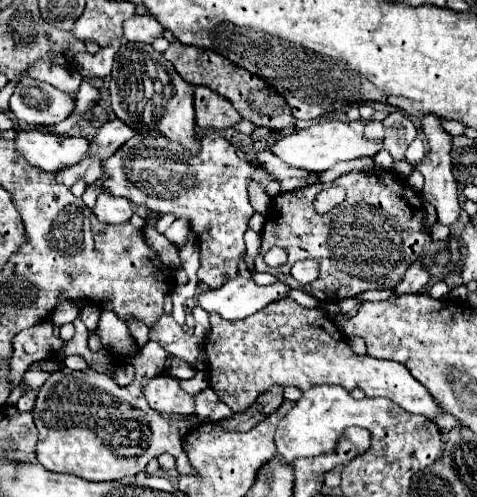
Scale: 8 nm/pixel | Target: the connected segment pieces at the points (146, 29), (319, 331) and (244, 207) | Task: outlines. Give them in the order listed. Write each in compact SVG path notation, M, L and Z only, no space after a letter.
M133 15L123 23L123 35L133 43L153 43L157 37L161 37L161 31L161 23L151 15Z
M289 297L241 321L225 321L209 313L211 331L205 339L205 349L211 389L233 411L245 411L271 383L281 387L293 385L301 391L321 383L335 383L345 387L345 391L357 387L365 397L385 397L401 409L429 419L441 413L429 391L401 363L353 353L345 335L337 327L335 333L327 327L317 327L317 317L325 317L319 307L305 309Z
M217 131L205 133L199 143L199 155L189 155L179 143L169 143L163 137L157 139L155 133L137 133L105 161L109 179L103 181L103 189L151 211L187 217L201 247L201 267L197 277L213 289L223 285L223 277L233 279L233 275L237 275L239 257L245 253L243 235L247 231L247 221L253 215L247 197L247 181L257 169L239 159L235 147Z

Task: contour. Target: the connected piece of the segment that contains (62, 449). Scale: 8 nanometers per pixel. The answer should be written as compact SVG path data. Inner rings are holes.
M93 369L55 371L37 391L35 407L31 411L39 431L39 441L35 449L37 461L45 469L55 473L73 473L87 481L115 481L127 475L137 475L153 457L161 453L171 453L177 461L178 473L193 475L193 467L181 447L181 439L185 437L187 425L193 427L197 423L197 417L193 415L179 421L161 417L145 403L141 385L143 377L137 377L135 383L121 387L109 375L97 373ZM117 421L123 421L125 425L119 425ZM123 427L129 429L129 433L149 433L149 441L143 453L125 457L113 451L113 433Z

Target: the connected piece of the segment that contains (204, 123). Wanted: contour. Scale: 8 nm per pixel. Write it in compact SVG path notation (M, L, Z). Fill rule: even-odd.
M195 87L195 123L199 129L229 129L241 119L235 107L209 87Z

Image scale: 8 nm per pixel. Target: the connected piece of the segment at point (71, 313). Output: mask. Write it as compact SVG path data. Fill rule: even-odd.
M59 299L51 319L55 325L63 325L63 323L71 323L79 313L79 307L75 303L69 303L69 299Z

